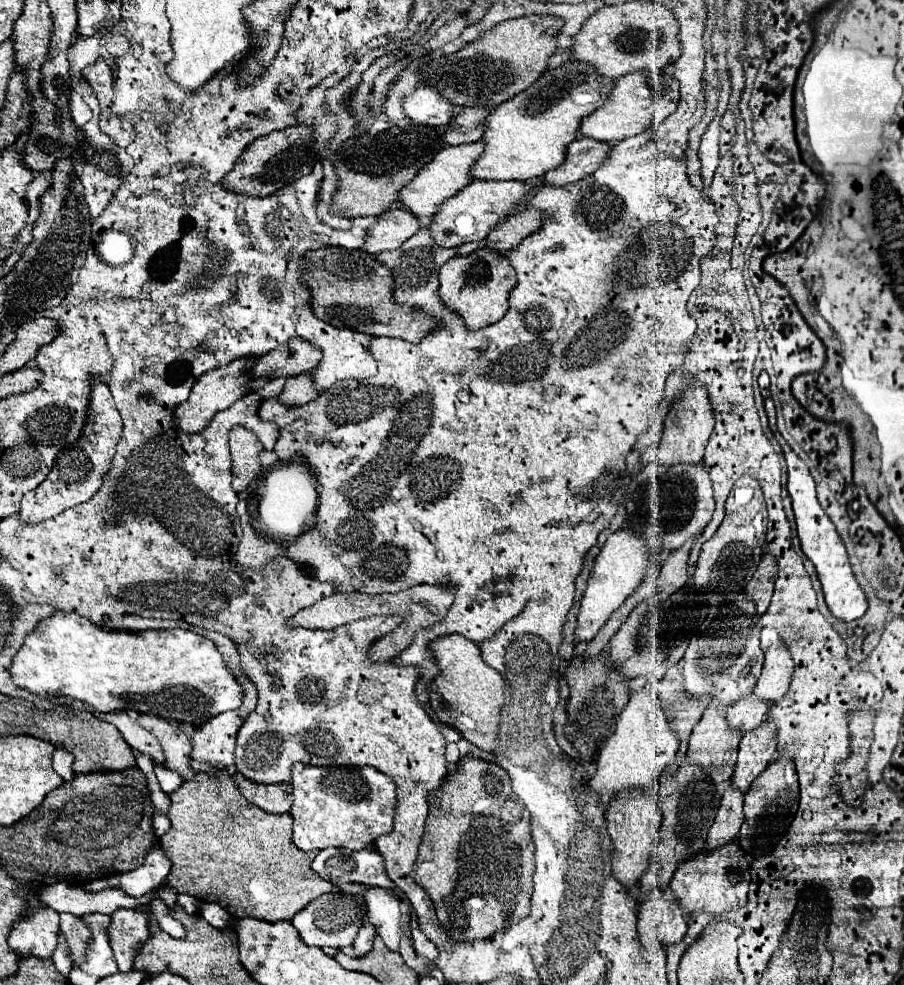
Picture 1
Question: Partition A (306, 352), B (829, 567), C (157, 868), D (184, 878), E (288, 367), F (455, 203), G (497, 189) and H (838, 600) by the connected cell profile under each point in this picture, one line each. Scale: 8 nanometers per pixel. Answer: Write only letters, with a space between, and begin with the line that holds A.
A E
B H
C
D
F G

